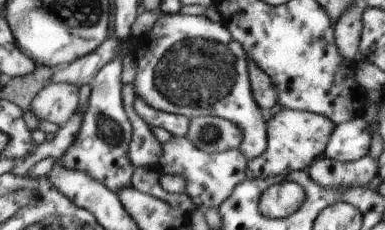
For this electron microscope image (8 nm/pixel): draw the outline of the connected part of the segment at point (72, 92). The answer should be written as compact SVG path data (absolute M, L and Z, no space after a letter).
M72 83L49 84L35 95L30 109L39 121L66 125L80 107L80 90Z

